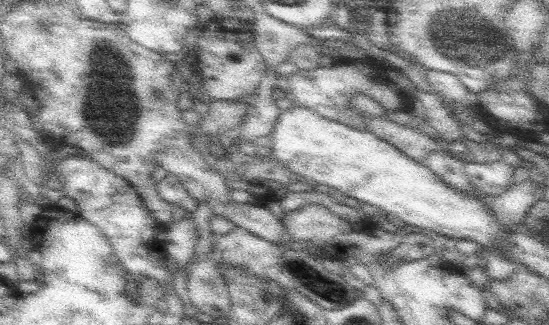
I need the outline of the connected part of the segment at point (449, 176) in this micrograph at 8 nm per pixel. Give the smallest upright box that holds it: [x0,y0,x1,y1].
[425,149,475,194]

